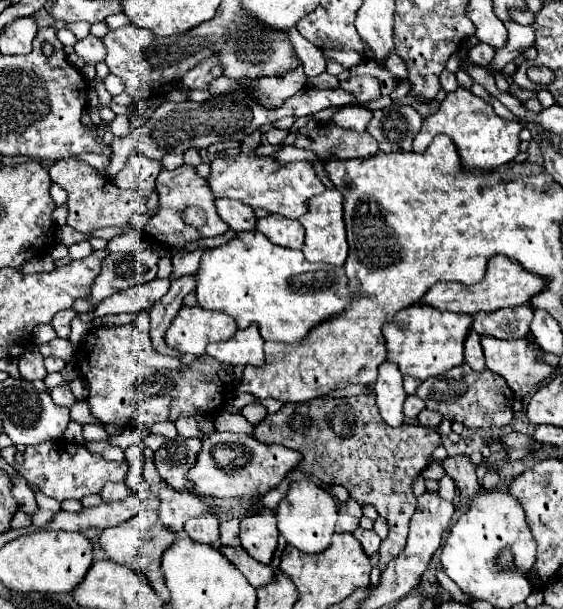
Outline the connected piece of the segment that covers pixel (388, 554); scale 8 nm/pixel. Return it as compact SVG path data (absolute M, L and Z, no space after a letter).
M372 389L354 397L316 397L308 403L284 403L278 413L266 415L266 419L254 427L254 439L266 445L278 443L292 447L294 451L300 451L304 459L316 457L316 471L312 471L312 475L324 485L342 485L360 505L374 505L390 527L390 533L378 551L380 565L384 567L406 547L408 523L416 511L412 481L426 469L432 451L442 445L440 435L430 427L416 423L390 427L384 423Z

